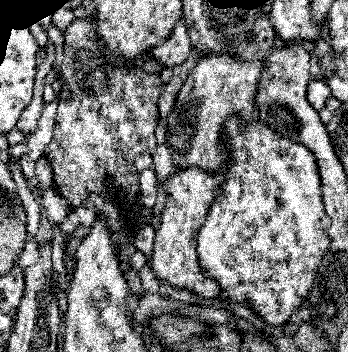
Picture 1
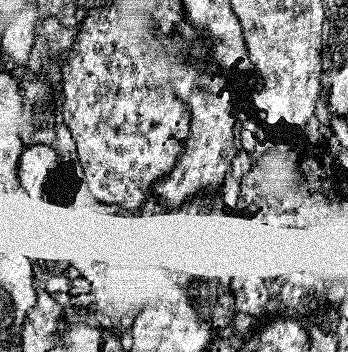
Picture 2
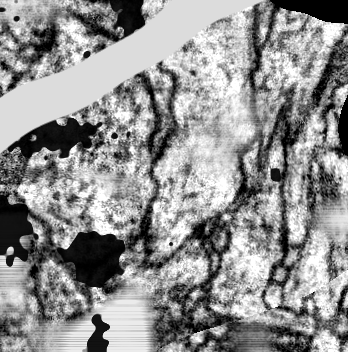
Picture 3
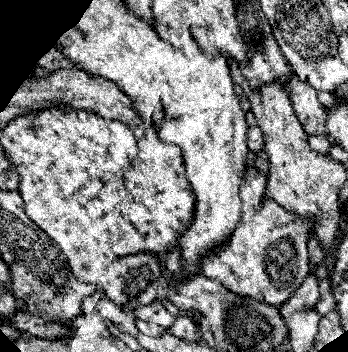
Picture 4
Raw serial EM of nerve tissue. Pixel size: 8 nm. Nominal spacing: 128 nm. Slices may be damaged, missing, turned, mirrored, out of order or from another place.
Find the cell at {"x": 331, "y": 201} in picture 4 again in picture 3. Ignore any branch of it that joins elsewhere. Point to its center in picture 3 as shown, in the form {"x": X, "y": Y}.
{"x": 235, "y": 294}

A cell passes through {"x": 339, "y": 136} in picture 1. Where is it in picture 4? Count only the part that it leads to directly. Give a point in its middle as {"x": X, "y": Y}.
{"x": 132, "y": 282}

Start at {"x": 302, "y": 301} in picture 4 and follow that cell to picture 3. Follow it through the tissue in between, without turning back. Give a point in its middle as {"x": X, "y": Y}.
{"x": 177, "y": 350}

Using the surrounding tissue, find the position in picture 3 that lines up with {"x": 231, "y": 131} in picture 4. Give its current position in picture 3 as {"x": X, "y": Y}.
{"x": 205, "y": 215}

